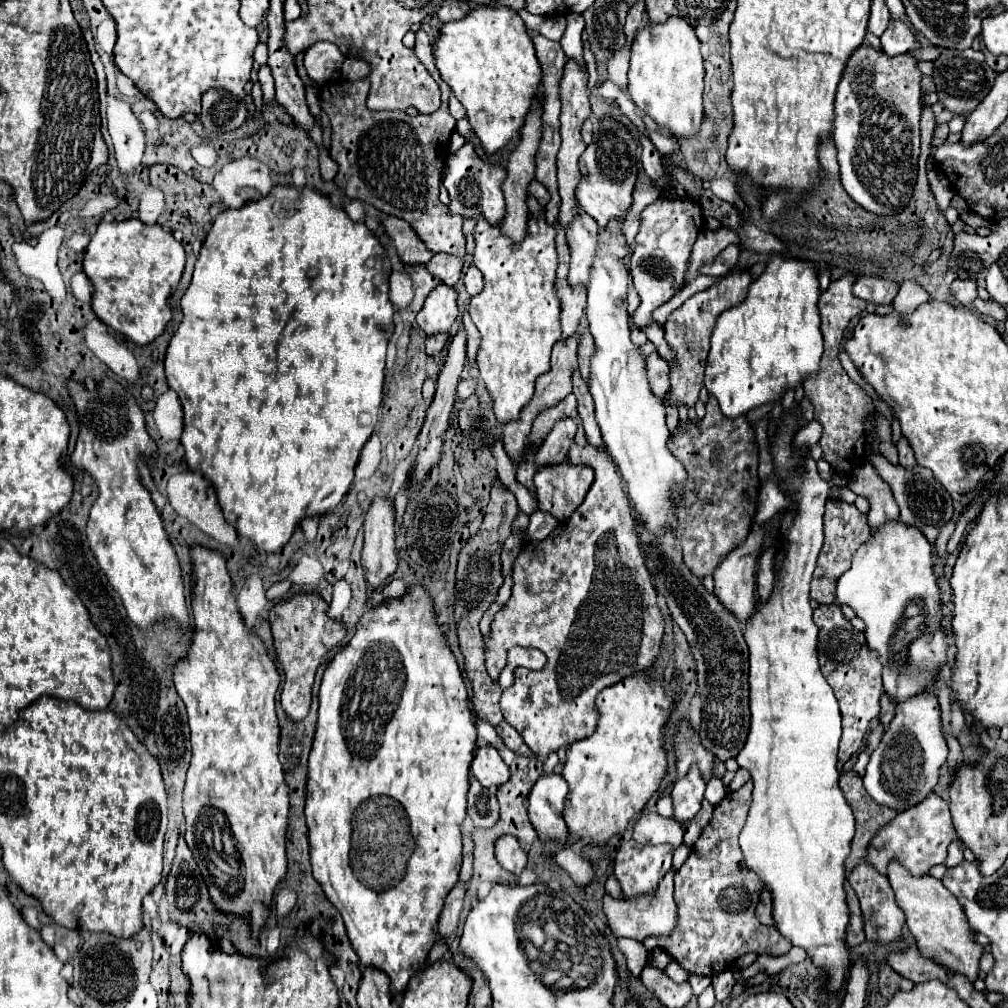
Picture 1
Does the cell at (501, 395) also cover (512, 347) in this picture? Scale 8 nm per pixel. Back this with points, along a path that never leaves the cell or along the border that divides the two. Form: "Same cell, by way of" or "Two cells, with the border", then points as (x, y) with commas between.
Same cell, by way of (506, 388), (506, 379)

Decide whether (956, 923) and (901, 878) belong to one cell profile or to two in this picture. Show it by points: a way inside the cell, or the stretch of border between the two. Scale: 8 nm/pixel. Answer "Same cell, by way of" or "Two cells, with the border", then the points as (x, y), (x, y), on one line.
Same cell, by way of (955, 923)

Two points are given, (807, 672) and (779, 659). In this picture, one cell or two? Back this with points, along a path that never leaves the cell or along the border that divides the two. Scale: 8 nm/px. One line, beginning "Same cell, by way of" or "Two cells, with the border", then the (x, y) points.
Same cell, by way of (801, 667)

